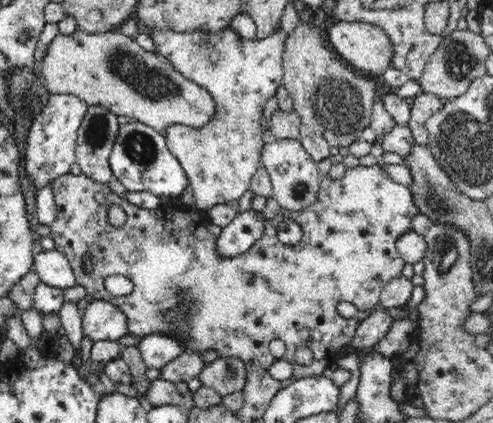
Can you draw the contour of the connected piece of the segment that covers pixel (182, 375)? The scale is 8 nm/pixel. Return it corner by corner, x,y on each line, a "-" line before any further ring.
184,351
180,357
176,357
174,361
170,361
166,367
160,369
160,377
172,385
178,383
188,383
190,379
200,377
202,369
206,367
206,363
202,361
202,355
198,353
188,353

